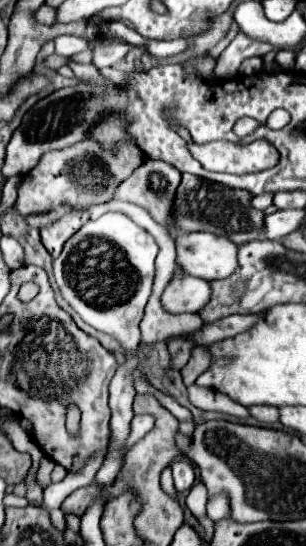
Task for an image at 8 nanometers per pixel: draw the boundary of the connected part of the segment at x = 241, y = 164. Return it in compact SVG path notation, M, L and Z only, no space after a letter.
M189 134L183 136L189 142L189 150L203 168L213 172L247 174L265 170L277 164L279 154L267 140L255 140L251 144L235 144L229 140L215 140L207 144L191 144Z

